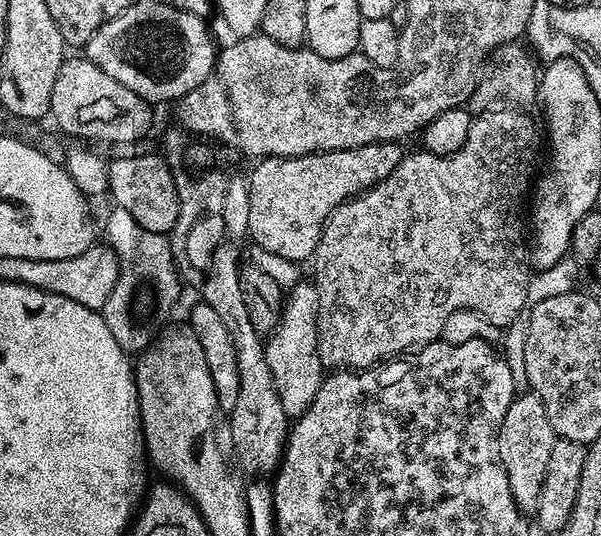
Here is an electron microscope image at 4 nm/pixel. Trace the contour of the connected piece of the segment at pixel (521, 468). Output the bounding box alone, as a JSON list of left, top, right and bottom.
[501,393,557,516]

